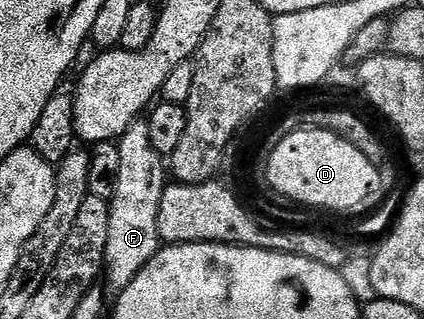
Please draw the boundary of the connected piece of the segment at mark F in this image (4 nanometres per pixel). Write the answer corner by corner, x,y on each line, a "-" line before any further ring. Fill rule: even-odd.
137,120
118,140
121,163
116,191
110,199
110,236
106,236
103,277
108,277
109,291
119,292
129,286
146,268
148,261
162,248
158,232
158,208
166,185
166,162
150,144
147,121

